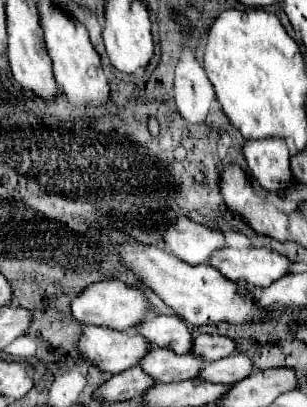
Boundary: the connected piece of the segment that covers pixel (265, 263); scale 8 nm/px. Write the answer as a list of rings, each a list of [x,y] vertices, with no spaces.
[[[221,249],[211,265],[233,281],[247,281],[251,287],[269,287],[291,271],[291,261],[269,249]]]

